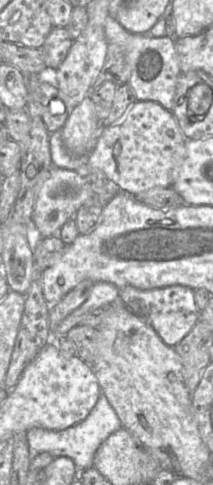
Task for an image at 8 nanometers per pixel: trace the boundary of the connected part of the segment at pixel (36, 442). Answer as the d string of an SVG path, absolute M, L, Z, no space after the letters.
M101 392L93 409L79 423L64 430L49 430L41 427L34 427L28 430L29 458L32 460L38 454L48 452L54 458L67 456L74 461L77 468L88 469L93 466L95 452L101 443L121 427L122 424L117 413L110 405L104 393Z

